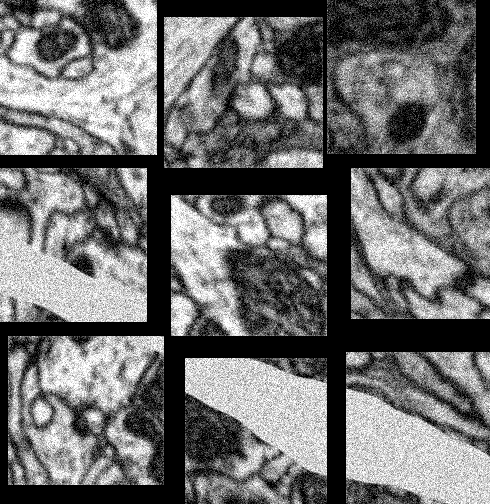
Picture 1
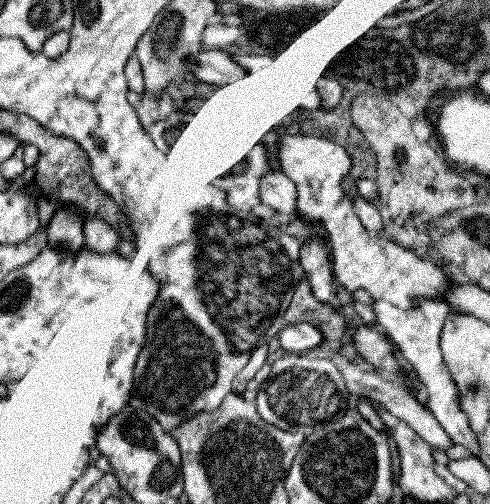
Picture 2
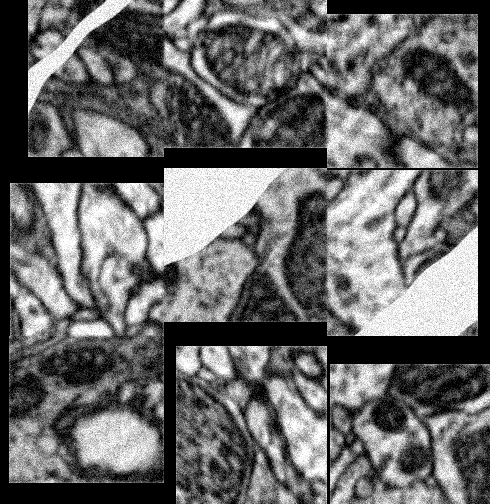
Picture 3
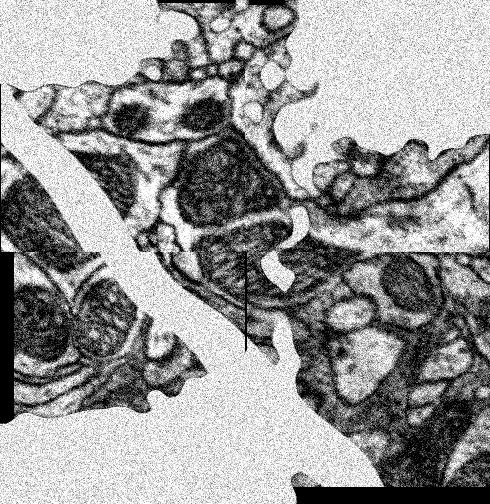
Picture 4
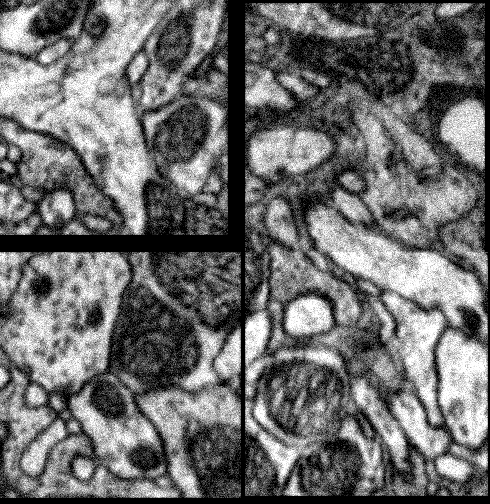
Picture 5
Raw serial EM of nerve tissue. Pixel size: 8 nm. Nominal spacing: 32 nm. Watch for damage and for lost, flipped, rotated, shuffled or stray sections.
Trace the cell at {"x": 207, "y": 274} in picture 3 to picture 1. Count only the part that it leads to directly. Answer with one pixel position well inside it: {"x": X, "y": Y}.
{"x": 97, "y": 358}

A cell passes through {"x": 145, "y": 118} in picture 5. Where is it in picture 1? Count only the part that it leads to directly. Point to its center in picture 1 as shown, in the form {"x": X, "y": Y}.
{"x": 232, "y": 205}

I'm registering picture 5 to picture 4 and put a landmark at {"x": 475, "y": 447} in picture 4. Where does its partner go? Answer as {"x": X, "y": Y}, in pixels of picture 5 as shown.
{"x": 322, "y": 15}

